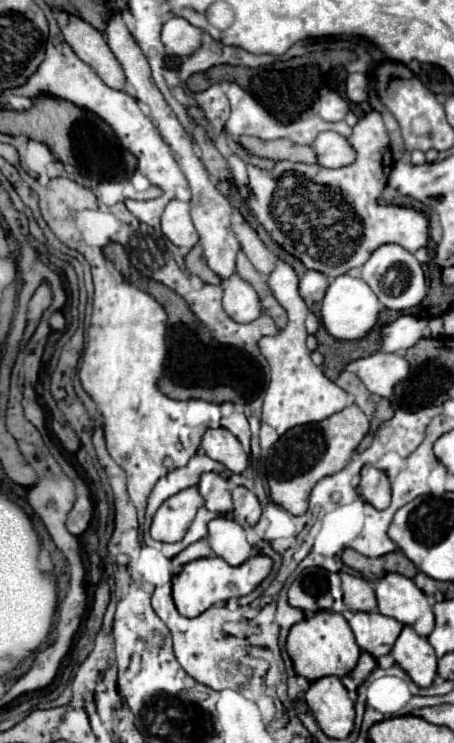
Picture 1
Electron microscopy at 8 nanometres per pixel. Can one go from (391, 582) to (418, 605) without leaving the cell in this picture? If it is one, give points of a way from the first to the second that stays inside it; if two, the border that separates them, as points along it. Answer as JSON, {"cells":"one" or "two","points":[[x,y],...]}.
{"cells":"one","points":[[408,589]]}

